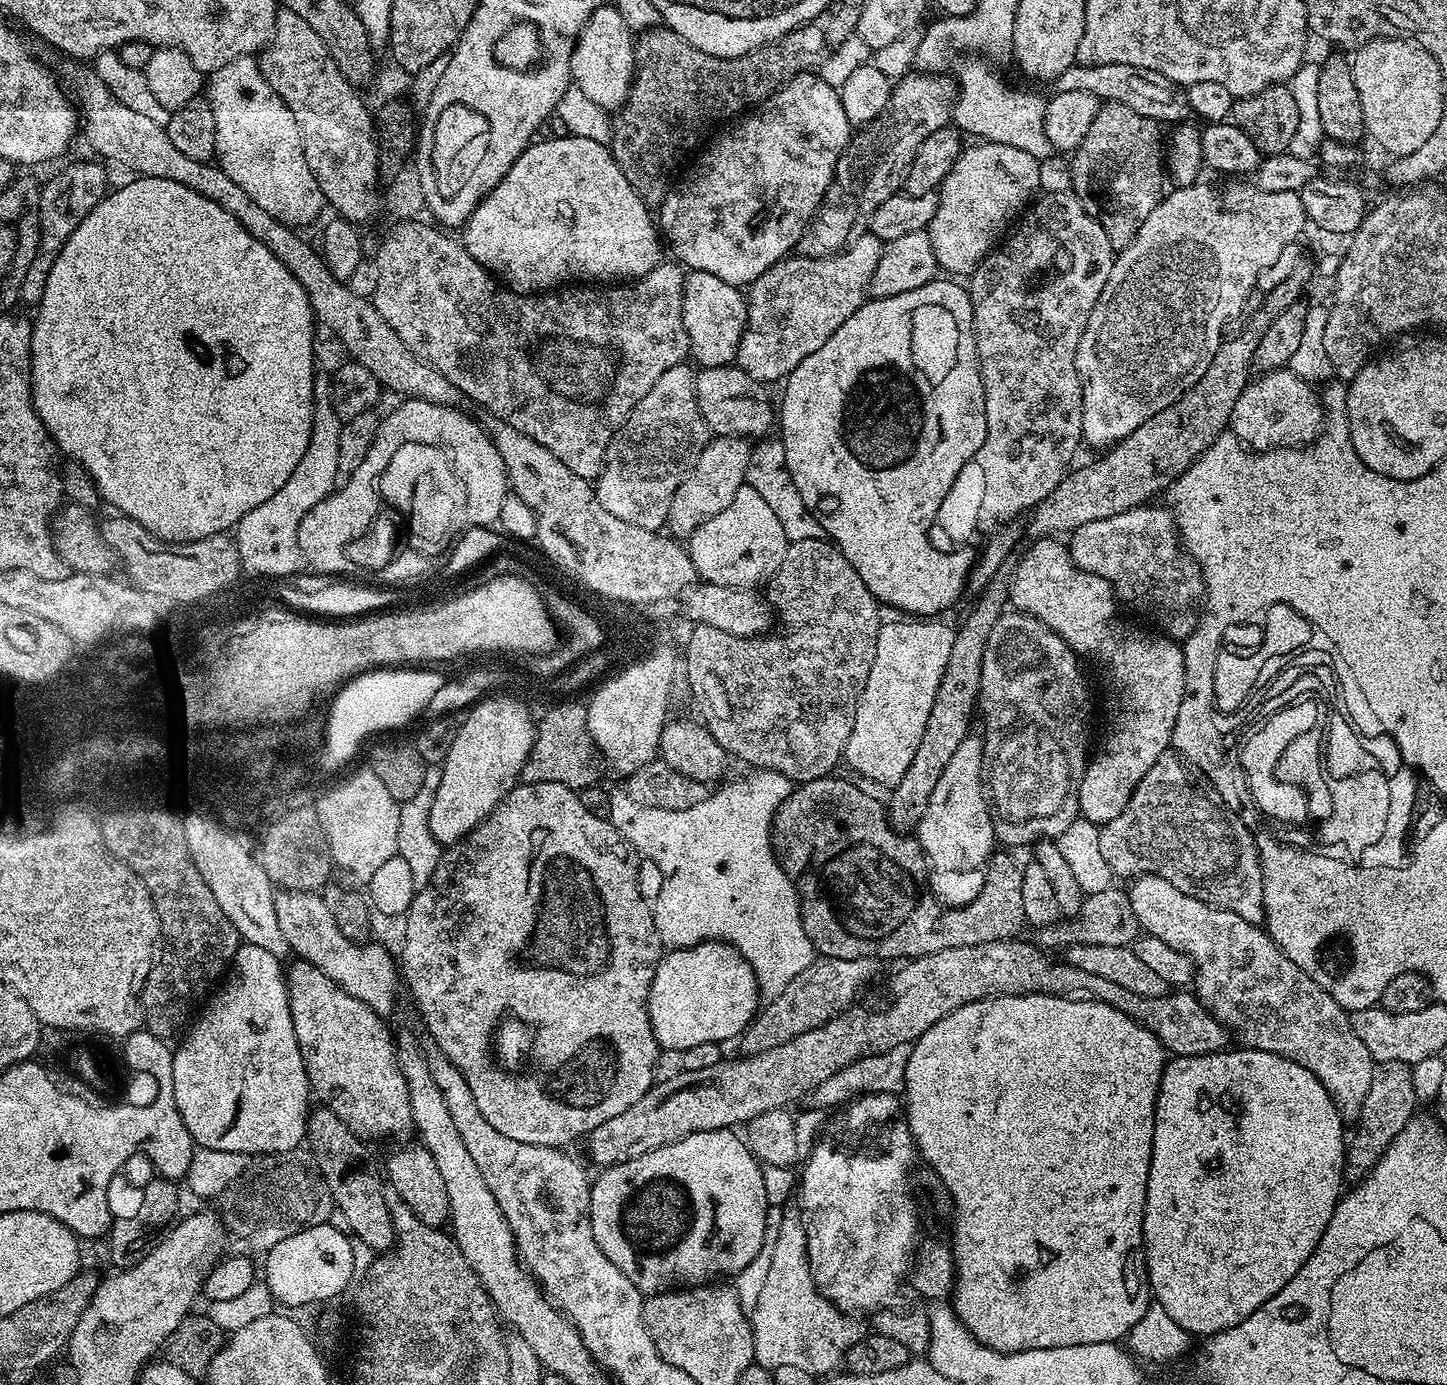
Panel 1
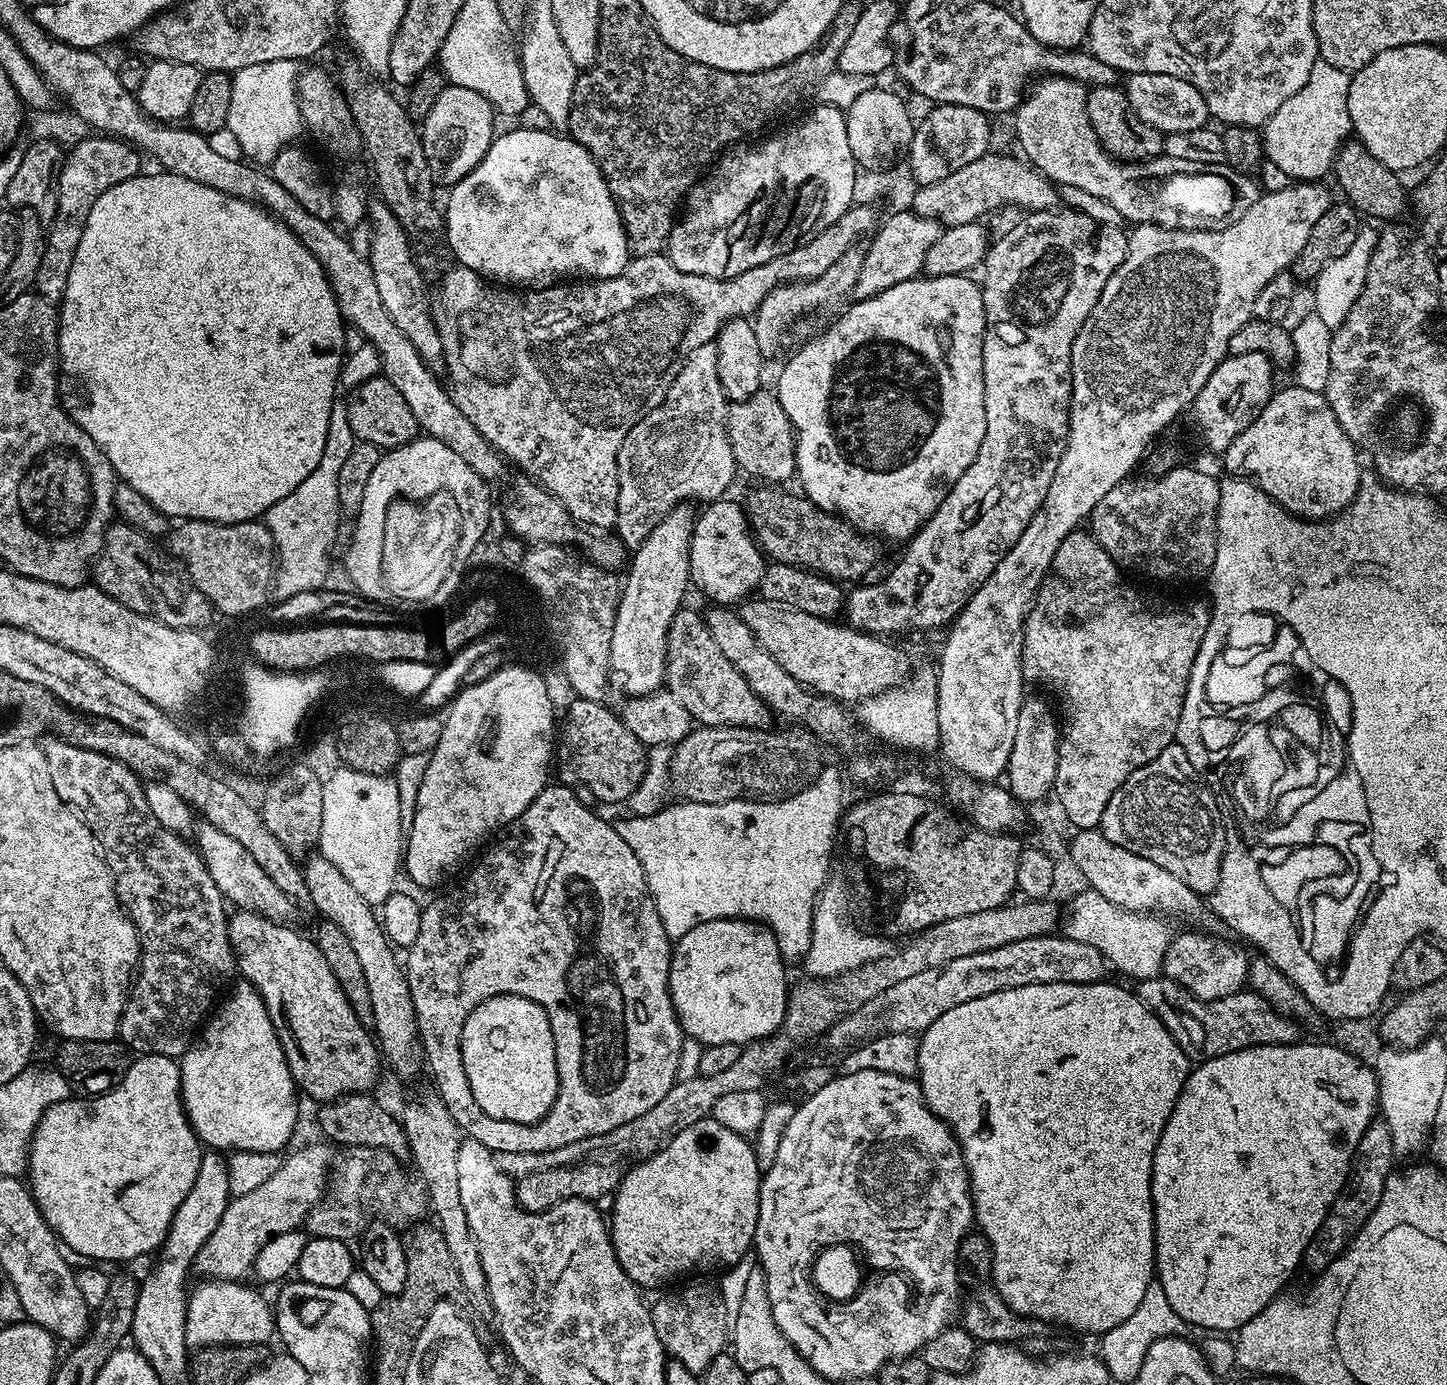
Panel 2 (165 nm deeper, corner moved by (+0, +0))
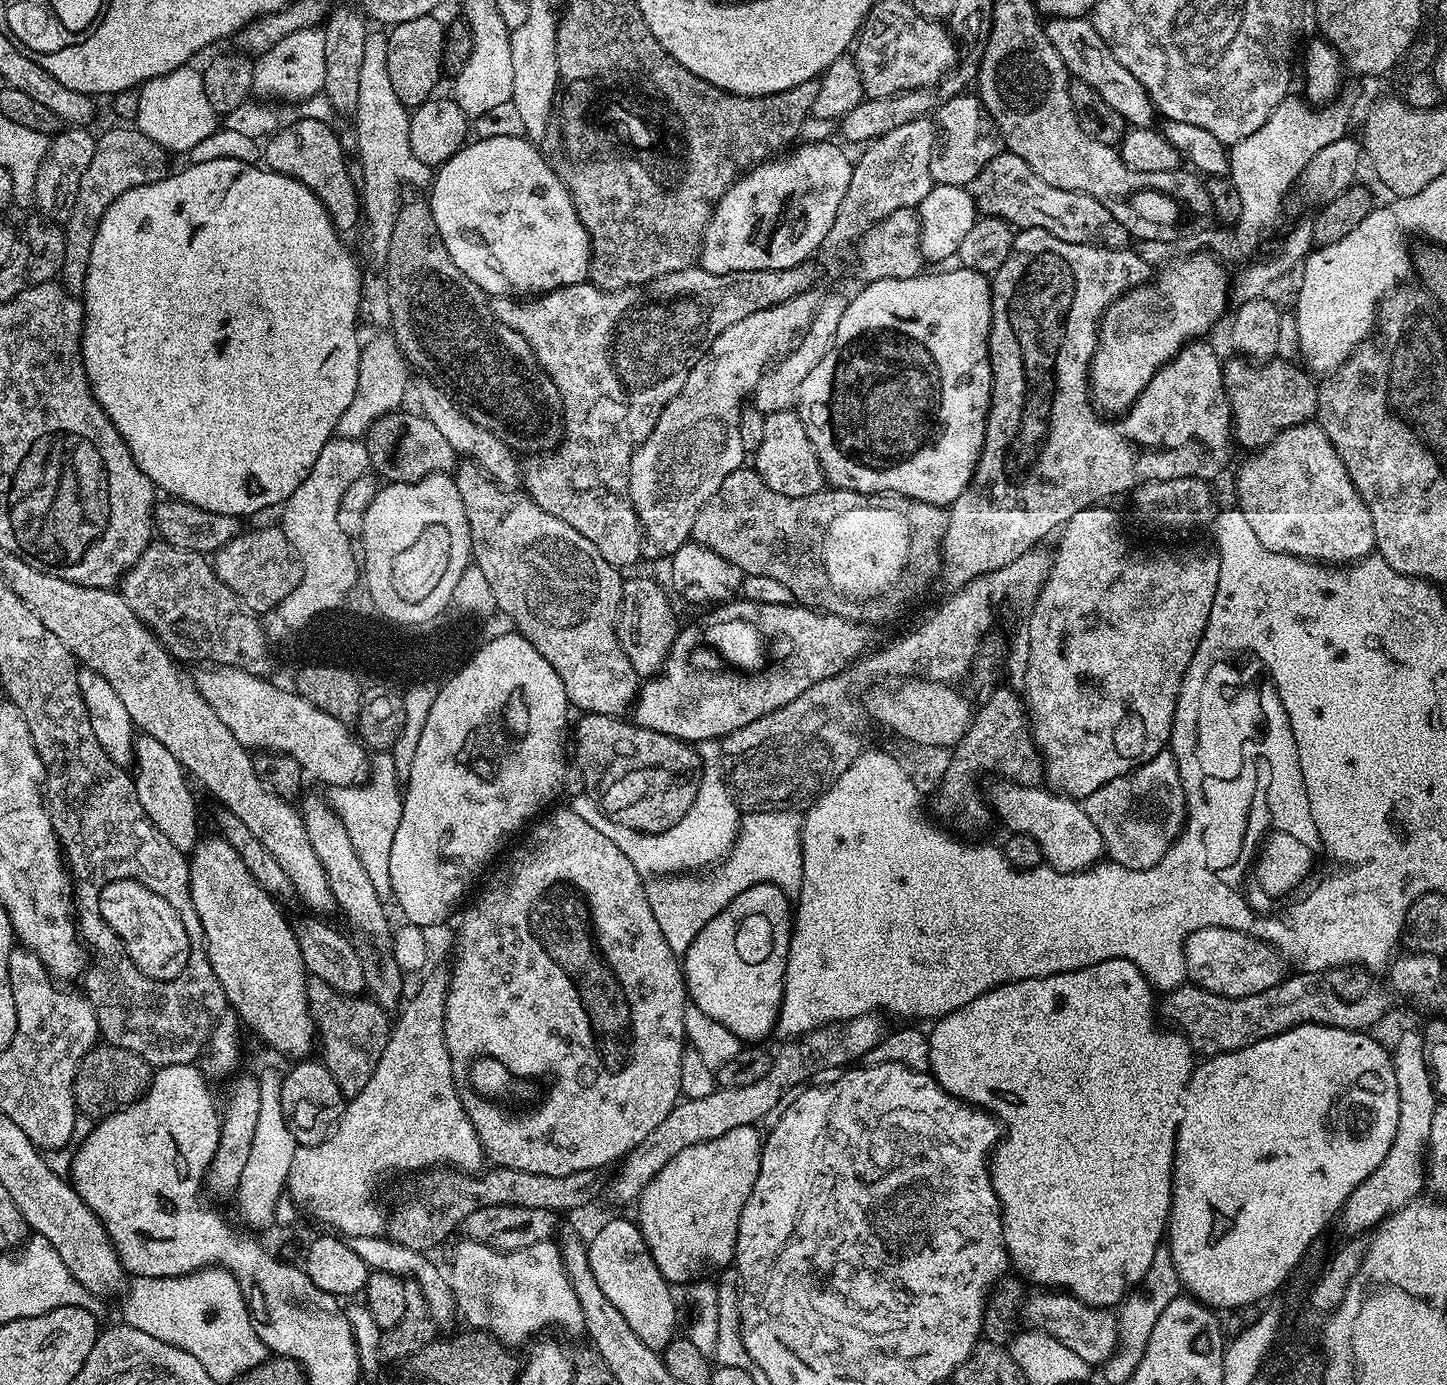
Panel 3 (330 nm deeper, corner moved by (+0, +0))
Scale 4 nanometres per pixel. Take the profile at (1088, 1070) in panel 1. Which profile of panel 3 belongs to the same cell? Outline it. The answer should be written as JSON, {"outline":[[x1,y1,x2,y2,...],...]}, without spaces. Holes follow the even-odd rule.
{"outline":[[1111,959,1073,972,1000,984,966,1002,949,1016,941,1016,928,1032,930,1075,951,1096,984,1109,1002,1125,1002,1139,990,1157,990,1171,992,1185,1000,1200,1004,1242,1008,1245,1011,1267,1017,1268,1015,1271,1025,1281,1028,1279,1040,1284,1036,1286,1055,1286,1095,1308,1115,1309,1150,1269,1155,1251,1162,1247,1165,1239,1168,1212,1172,1208,1172,1159,1176,1153,1176,1128,1180,1124,1184,1091,1192,1077,1194,1053,1179,1031,1163,1032,1156,1025,1157,1013,1154,1011,1154,1000,1152,1004,1152,995,1152,985,1140,973,1138,966,1134,966,1134,962]]}

